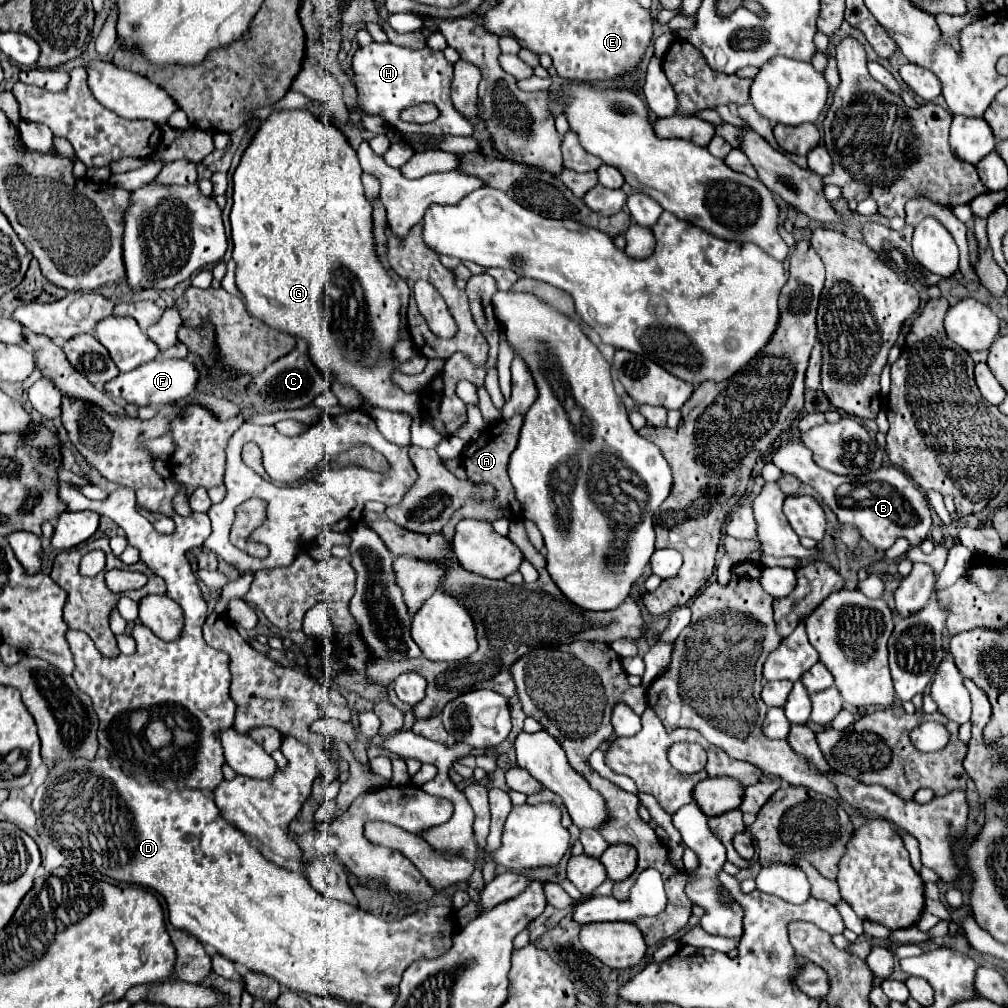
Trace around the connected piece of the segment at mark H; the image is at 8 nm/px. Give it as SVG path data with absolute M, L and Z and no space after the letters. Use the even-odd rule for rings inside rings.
M371 42L367 46L359 46L353 56L353 74L357 86L359 108L367 114L383 116L389 126L399 132L419 132L419 134L453 134L453 136L471 136L473 124L465 120L461 112L453 110L451 102L451 80L453 80L453 64L443 56L443 52L431 50L429 46L421 50L403 48L391 42ZM433 102L439 108L439 118L431 124L413 124L403 122L401 110L407 106Z

